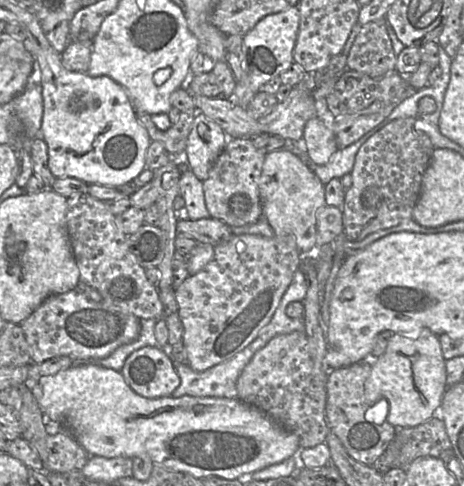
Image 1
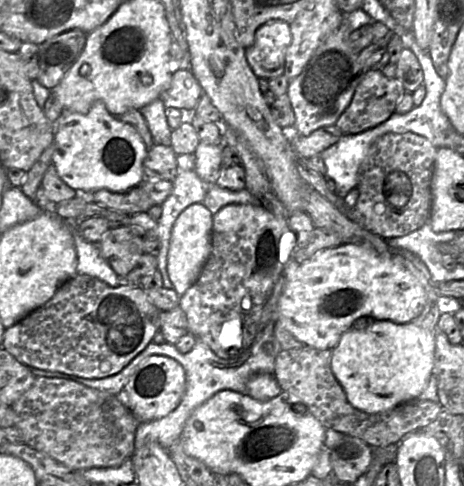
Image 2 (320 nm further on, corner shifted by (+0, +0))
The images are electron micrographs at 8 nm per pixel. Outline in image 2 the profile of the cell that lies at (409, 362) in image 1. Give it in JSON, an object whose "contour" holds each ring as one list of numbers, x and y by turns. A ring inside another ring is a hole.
{"contour":[[427,291,427,301,419,317,404,324,376,320,370,326,345,331,332,349,331,368,348,401,367,412,383,412,415,400,433,375,437,323,441,315,439,297]]}

